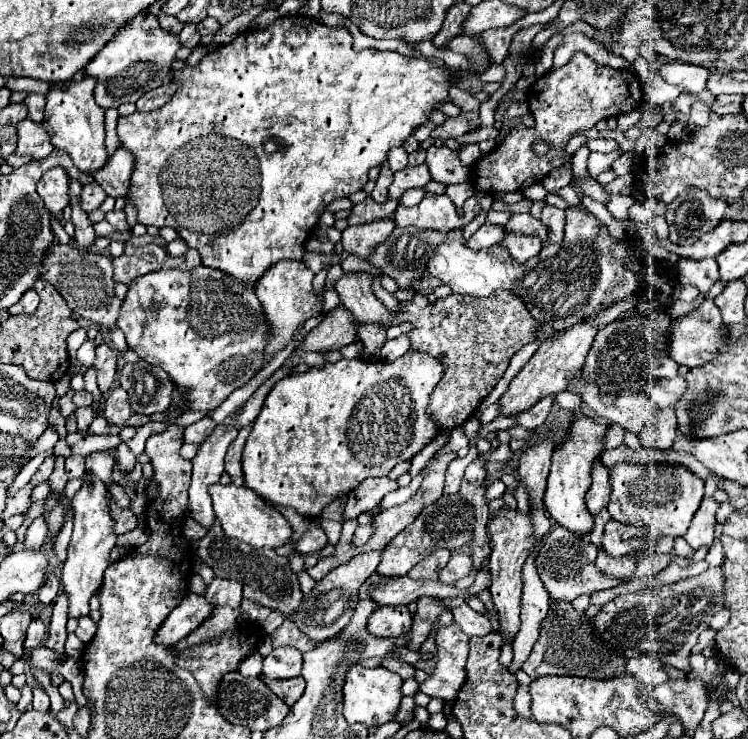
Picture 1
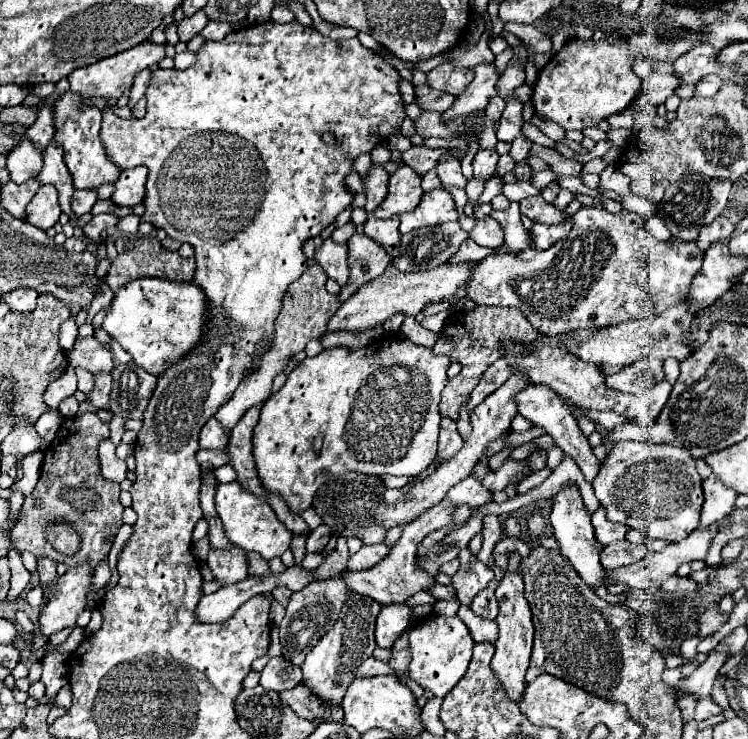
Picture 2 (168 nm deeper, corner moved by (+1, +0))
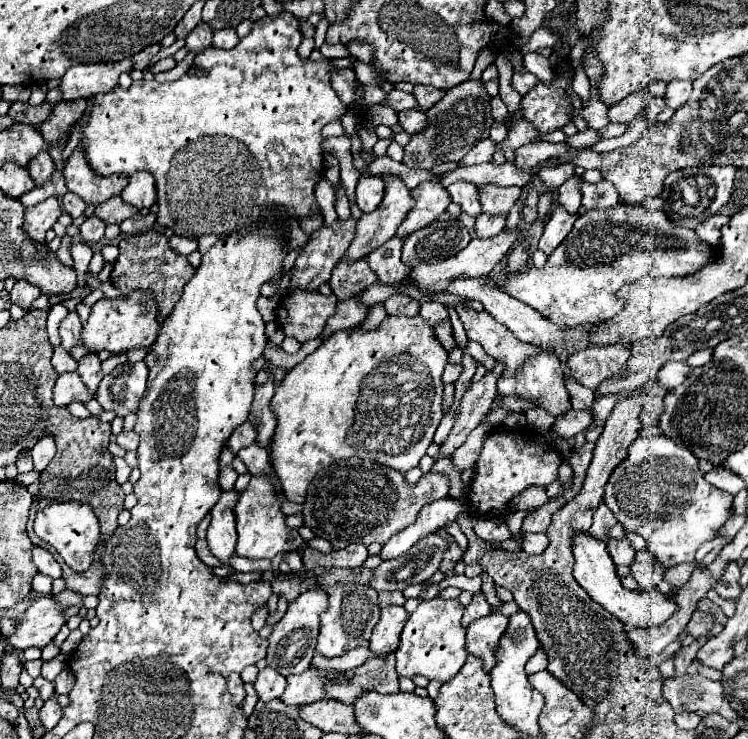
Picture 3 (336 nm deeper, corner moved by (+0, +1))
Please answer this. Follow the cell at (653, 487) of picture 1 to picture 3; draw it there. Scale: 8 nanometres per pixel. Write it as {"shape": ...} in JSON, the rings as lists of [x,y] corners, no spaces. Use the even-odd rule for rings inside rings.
{"shape":[[[666,436],[636,438],[630,444],[628,456],[614,468],[610,480],[604,486],[604,502],[628,532],[636,532],[646,538],[648,550],[666,568],[680,562],[692,562],[696,550],[704,542],[712,540],[724,520],[732,514],[732,496],[708,484],[698,468],[698,458],[686,448],[678,448],[672,440],[666,440]]]}

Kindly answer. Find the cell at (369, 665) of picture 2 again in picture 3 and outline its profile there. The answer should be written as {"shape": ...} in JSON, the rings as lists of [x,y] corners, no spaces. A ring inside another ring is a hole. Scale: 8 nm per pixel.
{"shape":[[[308,668],[298,676],[288,676],[288,686],[282,694],[282,700],[286,704],[300,706],[322,698],[326,698],[326,680],[320,678],[314,668]]]}

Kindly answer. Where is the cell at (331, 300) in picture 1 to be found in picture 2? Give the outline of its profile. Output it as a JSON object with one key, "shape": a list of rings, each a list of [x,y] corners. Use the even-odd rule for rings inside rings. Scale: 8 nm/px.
{"shape":[[[355,233],[347,245],[349,245],[349,255],[347,255],[349,281],[347,285],[343,285],[339,293],[341,302],[347,301],[361,285],[379,277],[391,263],[385,257],[385,251],[375,241],[369,241],[369,237],[361,233]]]}

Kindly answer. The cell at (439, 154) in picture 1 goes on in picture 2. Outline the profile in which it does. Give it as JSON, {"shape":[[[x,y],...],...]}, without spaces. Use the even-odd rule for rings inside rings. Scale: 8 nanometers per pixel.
{"shape":[[[445,155],[441,165],[437,165],[437,173],[443,185],[451,185],[451,187],[465,187],[467,179],[461,173],[461,165],[457,159],[453,159],[453,155]]]}

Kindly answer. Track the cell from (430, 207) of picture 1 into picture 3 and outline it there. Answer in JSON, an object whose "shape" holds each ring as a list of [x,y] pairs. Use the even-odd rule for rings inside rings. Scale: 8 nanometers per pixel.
{"shape":[[[422,182],[412,190],[412,196],[416,200],[416,206],[408,212],[406,220],[400,224],[396,236],[406,238],[414,230],[420,230],[434,220],[440,218],[440,214],[446,212],[450,200],[450,194],[446,188],[442,188],[438,182]]]}

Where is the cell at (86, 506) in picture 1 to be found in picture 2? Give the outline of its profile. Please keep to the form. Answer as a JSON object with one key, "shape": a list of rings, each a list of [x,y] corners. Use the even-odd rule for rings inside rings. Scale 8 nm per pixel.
{"shape":[[[89,565],[69,569],[63,577],[57,579],[39,615],[39,631],[45,637],[51,637],[53,633],[75,625],[77,615],[85,611],[91,579],[93,575],[89,573]]]}

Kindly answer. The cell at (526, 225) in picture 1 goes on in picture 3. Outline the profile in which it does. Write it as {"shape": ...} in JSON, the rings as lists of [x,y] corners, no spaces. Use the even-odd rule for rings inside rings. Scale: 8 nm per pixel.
{"shape":[[[562,204],[554,206],[554,210],[550,212],[550,218],[548,218],[546,226],[544,226],[544,234],[540,238],[538,248],[544,254],[552,254],[556,250],[556,246],[570,234],[576,220],[578,220],[578,214],[566,212],[566,208]]]}

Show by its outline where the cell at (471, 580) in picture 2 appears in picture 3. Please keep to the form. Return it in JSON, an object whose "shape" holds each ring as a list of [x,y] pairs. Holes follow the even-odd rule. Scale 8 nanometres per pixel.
{"shape":[[[476,592],[472,602],[466,606],[464,610],[464,616],[462,616],[462,626],[468,628],[468,624],[480,616],[488,616],[490,614],[490,604],[486,600],[486,596],[482,592]]]}

